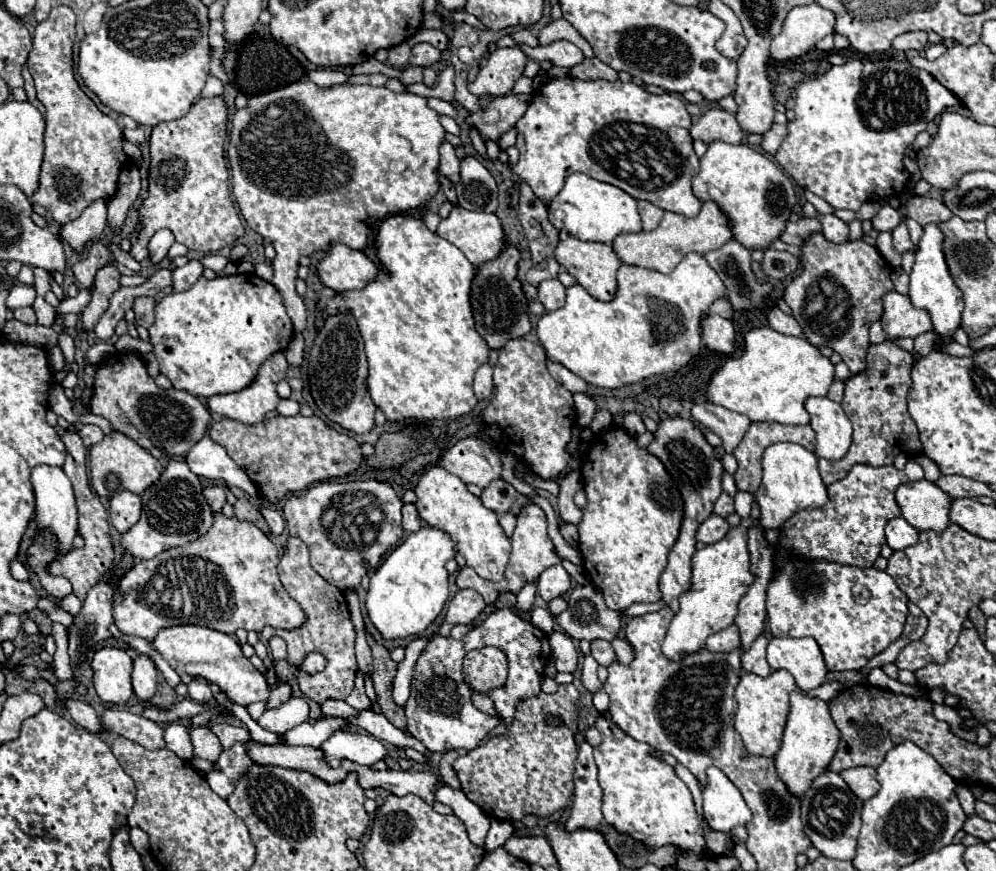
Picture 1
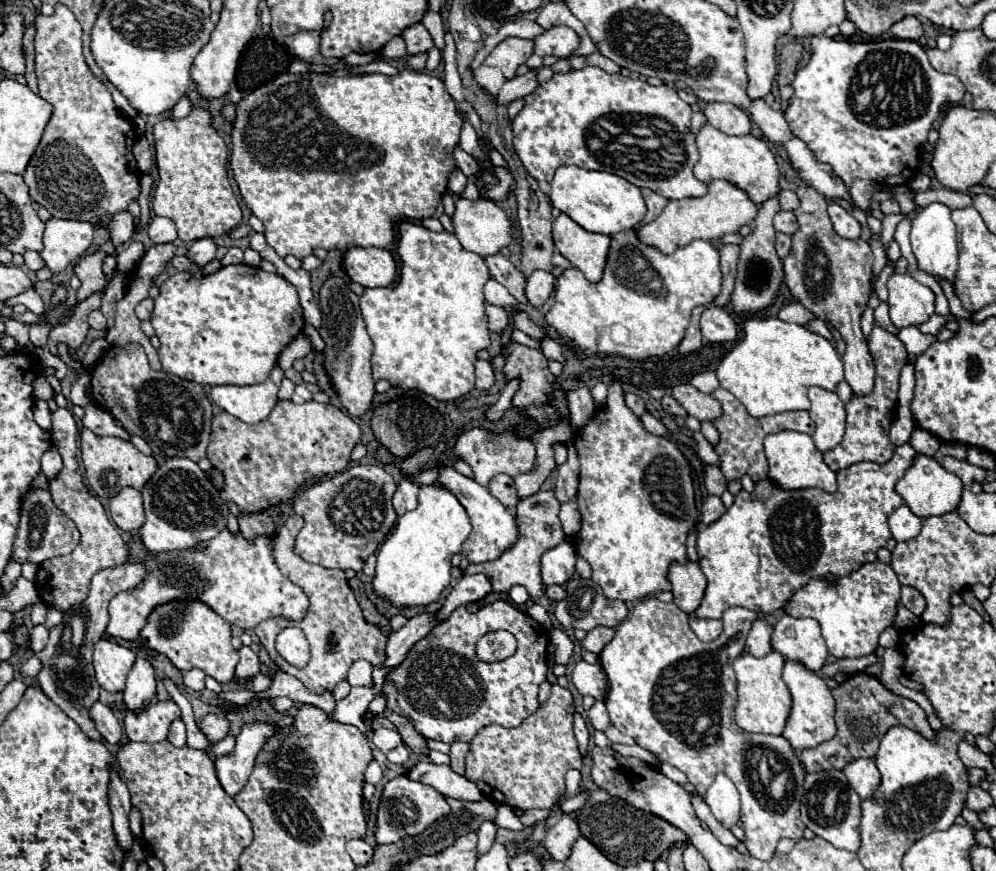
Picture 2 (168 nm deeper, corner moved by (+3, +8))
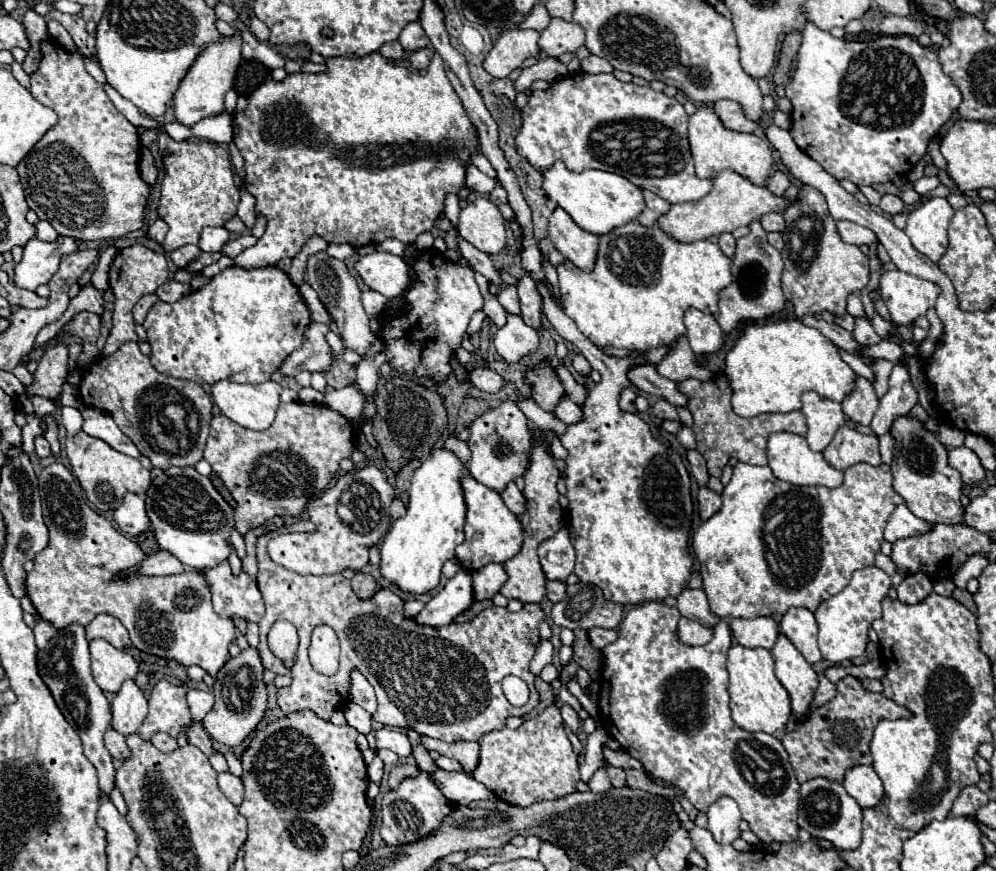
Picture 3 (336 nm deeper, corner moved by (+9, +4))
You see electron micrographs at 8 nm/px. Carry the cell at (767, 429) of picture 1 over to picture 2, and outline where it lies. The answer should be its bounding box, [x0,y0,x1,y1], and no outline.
[712,387,814,481]

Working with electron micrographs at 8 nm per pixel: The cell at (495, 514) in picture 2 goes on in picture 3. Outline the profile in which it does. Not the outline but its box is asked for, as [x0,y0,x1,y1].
[456,475,524,571]

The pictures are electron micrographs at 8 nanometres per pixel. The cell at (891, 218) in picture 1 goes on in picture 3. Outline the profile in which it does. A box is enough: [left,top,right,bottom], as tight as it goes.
[880,193,906,215]

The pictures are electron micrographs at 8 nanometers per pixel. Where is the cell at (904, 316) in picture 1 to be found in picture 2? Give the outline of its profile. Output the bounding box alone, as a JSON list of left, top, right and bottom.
[888,273,934,329]

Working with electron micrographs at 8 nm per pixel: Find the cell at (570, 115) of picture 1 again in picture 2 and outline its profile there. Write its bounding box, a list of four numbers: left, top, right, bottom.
[512,67,708,199]

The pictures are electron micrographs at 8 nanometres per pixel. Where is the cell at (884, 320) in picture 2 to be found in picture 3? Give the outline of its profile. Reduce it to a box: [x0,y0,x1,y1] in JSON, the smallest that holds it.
[846,293,866,317]

